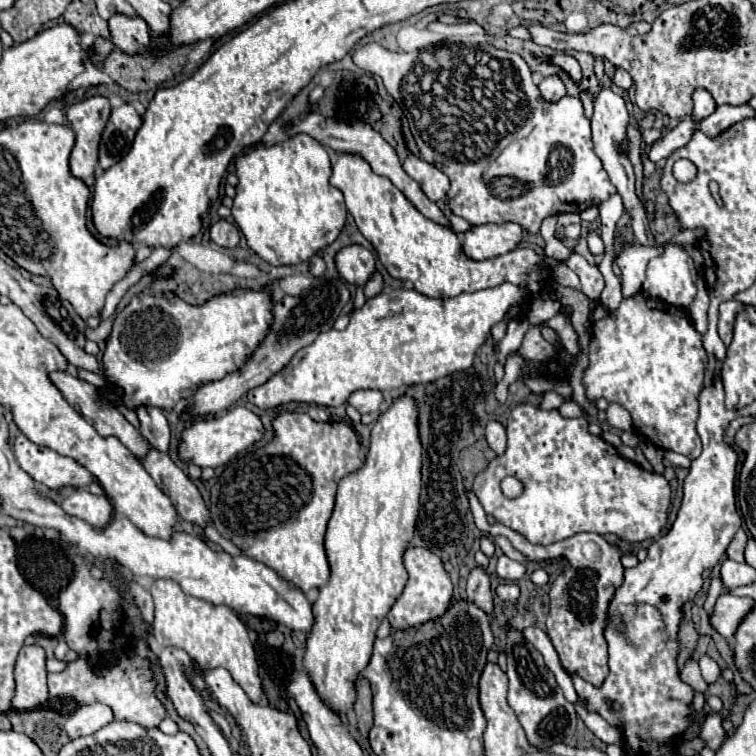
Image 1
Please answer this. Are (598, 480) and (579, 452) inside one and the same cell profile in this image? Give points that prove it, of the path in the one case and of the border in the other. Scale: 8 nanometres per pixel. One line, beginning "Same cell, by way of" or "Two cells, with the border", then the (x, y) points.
Same cell, by way of (587, 473)

